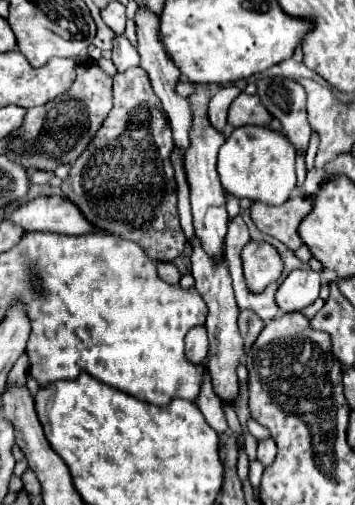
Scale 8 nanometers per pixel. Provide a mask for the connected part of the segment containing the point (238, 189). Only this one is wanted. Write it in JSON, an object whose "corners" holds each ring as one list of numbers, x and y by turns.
{"corners":[[244,125,232,129,218,153,218,175,222,187,250,201,260,201,266,205,282,205,290,199,296,187,296,167,294,167,296,149,286,137,270,127]]}

